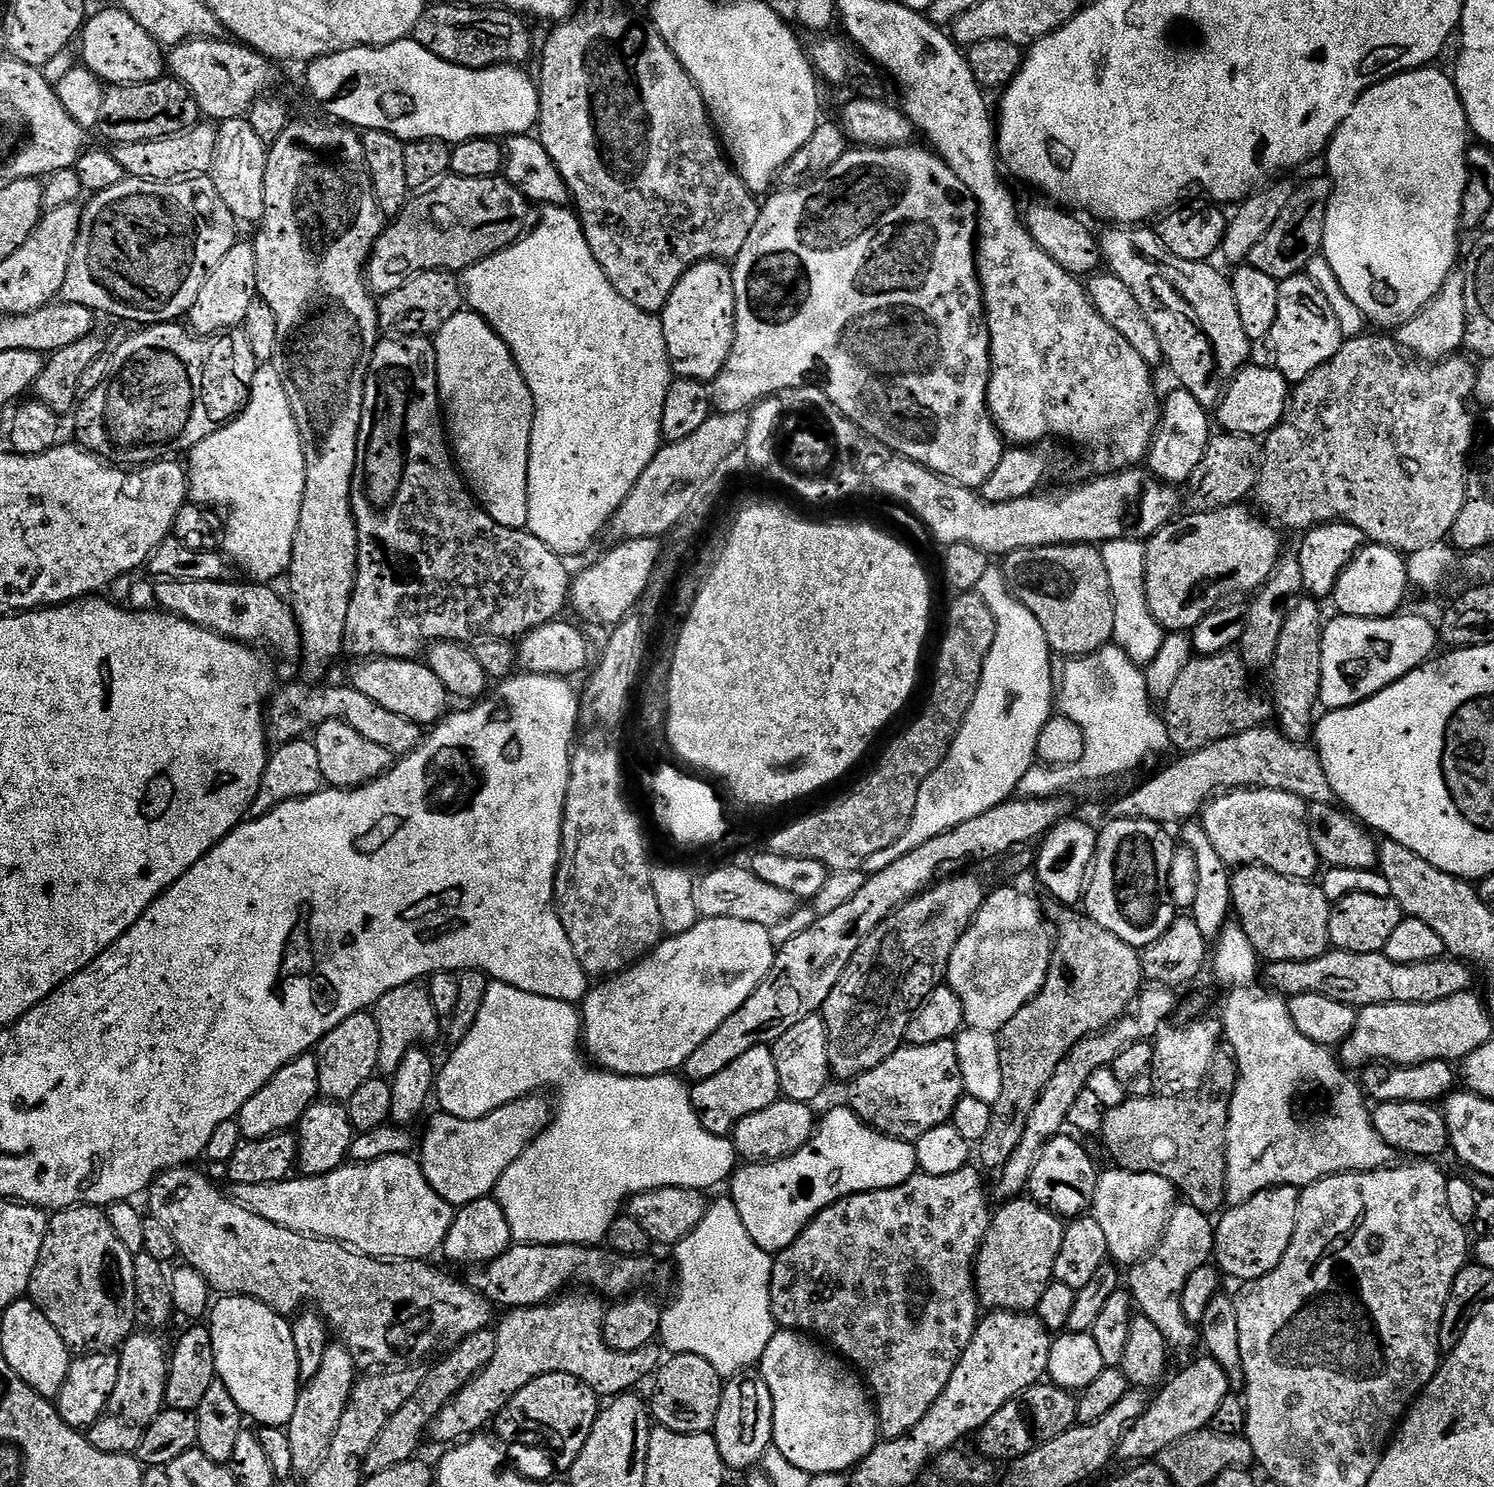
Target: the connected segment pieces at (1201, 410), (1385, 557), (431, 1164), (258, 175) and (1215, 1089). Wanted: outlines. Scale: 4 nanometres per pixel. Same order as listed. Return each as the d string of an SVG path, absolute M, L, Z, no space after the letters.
M1179 386L1173 389L1168 397L1163 397L1160 425L1156 427L1156 434L1152 437L1152 447L1146 457L1146 468L1157 480L1173 486L1184 486L1202 461L1208 442L1214 435L1214 429L1208 425L1209 409L1204 408L1202 402L1194 398L1194 394Z
M1368 542L1352 559L1350 566L1342 570L1338 586L1334 586L1330 600L1331 603L1336 603L1335 611L1341 616L1381 620L1397 615L1403 609L1400 607L1403 606L1408 592L1410 593L1410 581L1407 559L1392 548Z
M540 1094L523 1096L521 1100L504 1104L488 1116L477 1120L458 1118L451 1116L449 1112L437 1111L435 1113L436 1117L429 1122L428 1129L424 1132L424 1141L421 1144L419 1141L418 1159L430 1186L434 1186L434 1190L447 1204L463 1206L495 1193L496 1183L500 1181L502 1174L510 1170L512 1163L544 1133L545 1128L552 1122L553 1105L549 1101L547 1104L542 1097L543 1095Z
M246 118L238 120L226 120L219 125L216 134L216 157L212 163L210 178L218 190L218 195L222 197L222 202L230 206L230 214L236 216L237 221L256 220L263 221L264 218L264 187L266 186L266 162L268 161L269 145L254 134L254 126Z
M1221 1046L1211 1064L1206 1082L1186 1097L1150 1095L1129 1097L1122 1106L1107 1109L1101 1141L1117 1167L1130 1173L1158 1174L1170 1181L1183 1199L1208 1215L1219 1213L1226 1204L1228 1165L1229 1102L1236 1087L1236 1053Z

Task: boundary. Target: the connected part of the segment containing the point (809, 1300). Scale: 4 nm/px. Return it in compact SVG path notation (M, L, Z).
M969 1166L962 1170L954 1170L954 1174L941 1176L917 1174L893 1188L847 1196L845 1200L834 1202L829 1208L819 1212L802 1230L802 1234L795 1242L786 1246L781 1252L775 1253L772 1262L772 1316L776 1319L777 1325L781 1329L811 1334L827 1342L853 1369L862 1373L878 1405L880 1436L884 1440L902 1438L907 1432L914 1430L914 1426L918 1426L922 1418L926 1418L930 1406L938 1402L938 1394L946 1390L950 1382L950 1374L954 1374L966 1346L970 1346L976 1333L976 1325L982 1316L982 1305L976 1295L974 1261L980 1254L980 1248L992 1224L993 1213L990 1208L988 1212L988 1196L984 1193L984 1180L980 1177L981 1169L975 1167Z

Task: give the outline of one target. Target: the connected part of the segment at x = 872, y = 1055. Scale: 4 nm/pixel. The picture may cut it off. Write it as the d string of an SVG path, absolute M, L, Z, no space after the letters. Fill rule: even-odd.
M956 874L941 879L922 895L902 905L877 926L874 934L870 934L870 938L858 946L854 958L850 958L838 986L834 986L822 1009L824 1025L828 1031L830 1066L837 1081L851 1082L866 1070L874 1070L874 1066L897 1052L905 1043L906 1026L910 1026L912 1014L923 1006L924 999L935 988L945 983L954 946L958 946L962 934L984 905L986 887L978 877L968 875L972 874Z

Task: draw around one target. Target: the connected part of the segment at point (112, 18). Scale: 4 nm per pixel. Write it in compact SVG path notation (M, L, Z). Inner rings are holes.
M123 7L104 8L101 12L93 11L89 15L79 37L78 56L83 67L89 68L101 82L108 86L118 84L149 84L151 80L159 80L166 72L166 52L162 45L151 34L147 33L124 11Z

